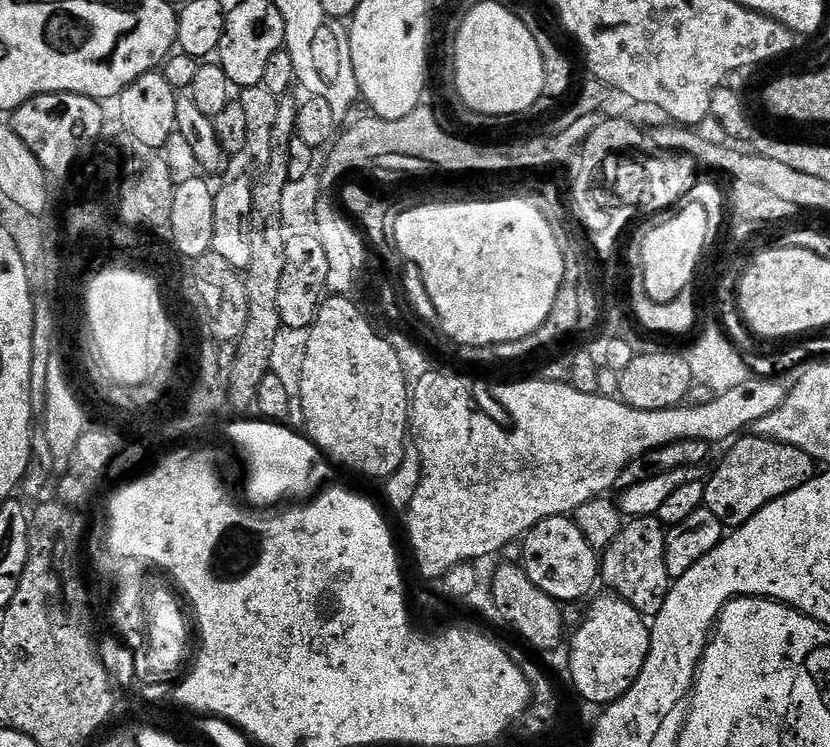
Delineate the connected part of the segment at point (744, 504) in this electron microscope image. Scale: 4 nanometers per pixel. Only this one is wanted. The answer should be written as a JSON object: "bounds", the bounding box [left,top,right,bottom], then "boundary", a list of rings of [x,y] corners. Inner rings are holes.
{"bounds":[704,434,814,529],"boundary":[[[744,434],[732,446],[725,454],[724,461],[717,466],[716,473],[707,477],[704,486],[705,505],[725,529],[740,528],[750,518],[754,518],[758,510],[798,490],[798,486],[814,475],[812,457],[789,444],[767,440],[755,434]]]}

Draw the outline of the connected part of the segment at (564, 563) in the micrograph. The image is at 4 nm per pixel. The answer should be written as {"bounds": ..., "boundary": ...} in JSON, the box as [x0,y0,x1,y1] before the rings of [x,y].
{"bounds":[522,515,598,602],"boundary":[[[571,515],[546,518],[528,531],[522,540],[522,567],[538,589],[559,602],[587,597],[590,593],[588,591],[598,584],[598,554],[592,549],[590,542],[582,538],[582,530],[578,530]]]}

